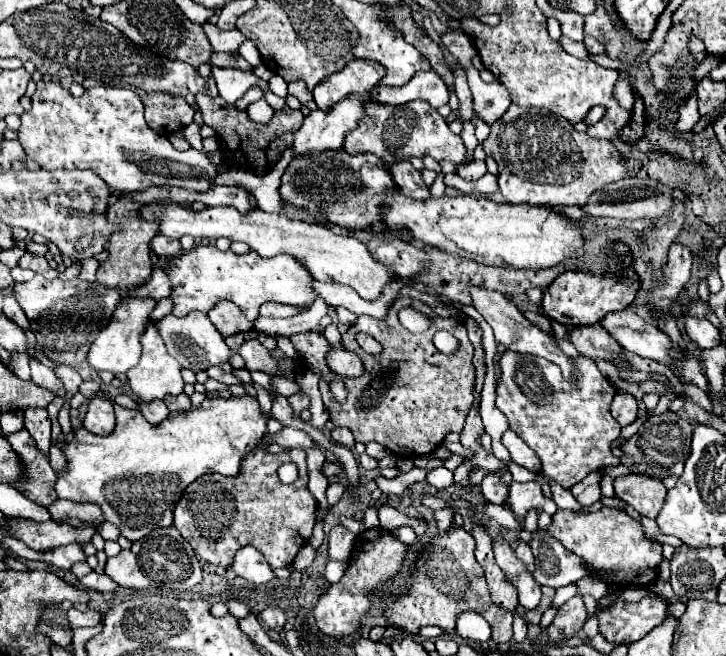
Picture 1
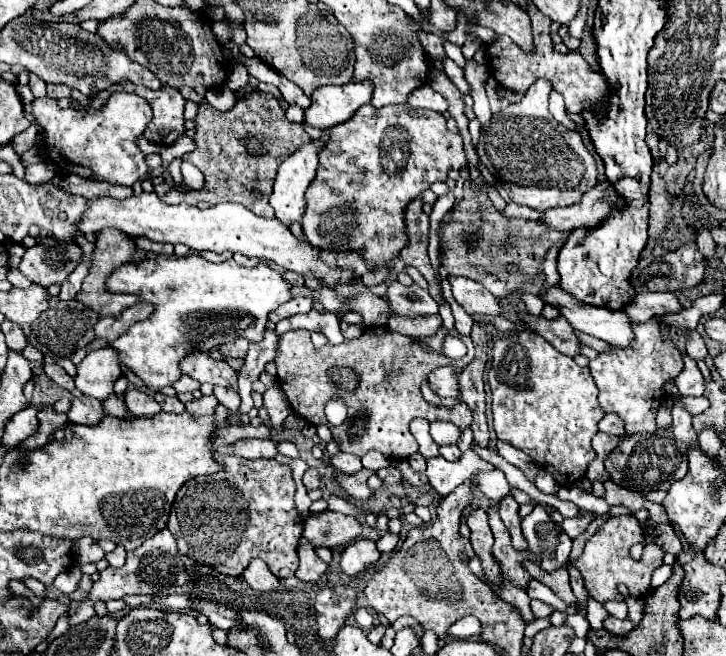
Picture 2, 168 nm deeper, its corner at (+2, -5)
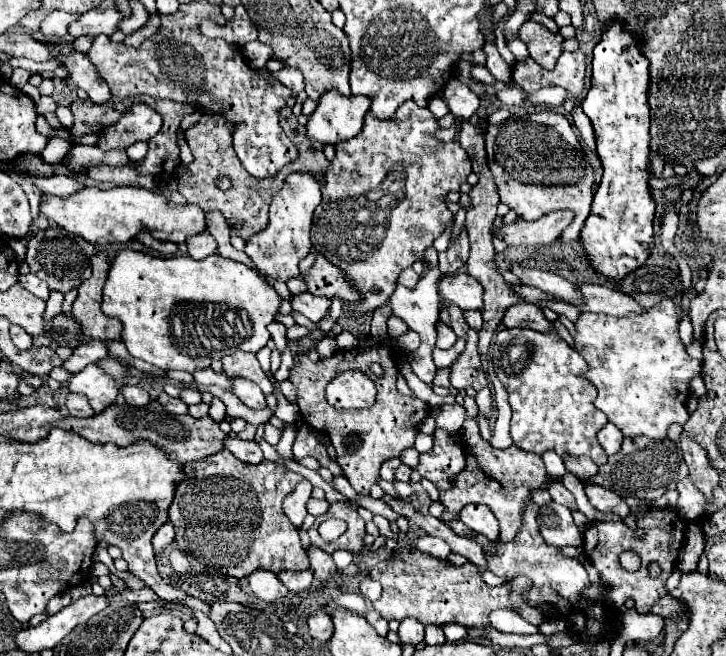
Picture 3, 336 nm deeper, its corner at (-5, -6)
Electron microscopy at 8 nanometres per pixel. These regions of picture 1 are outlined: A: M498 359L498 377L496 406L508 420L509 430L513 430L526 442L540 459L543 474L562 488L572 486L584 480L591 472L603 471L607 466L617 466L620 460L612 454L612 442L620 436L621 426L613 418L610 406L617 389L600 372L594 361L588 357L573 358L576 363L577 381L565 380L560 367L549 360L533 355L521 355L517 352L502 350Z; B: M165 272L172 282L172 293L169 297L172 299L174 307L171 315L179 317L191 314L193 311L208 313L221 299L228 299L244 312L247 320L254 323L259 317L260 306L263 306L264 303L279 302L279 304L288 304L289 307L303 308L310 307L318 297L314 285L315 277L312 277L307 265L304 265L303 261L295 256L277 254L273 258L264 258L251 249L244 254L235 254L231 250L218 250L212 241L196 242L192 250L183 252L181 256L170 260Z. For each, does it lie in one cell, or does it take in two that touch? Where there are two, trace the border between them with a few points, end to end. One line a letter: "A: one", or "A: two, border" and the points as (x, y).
A: one
B: one

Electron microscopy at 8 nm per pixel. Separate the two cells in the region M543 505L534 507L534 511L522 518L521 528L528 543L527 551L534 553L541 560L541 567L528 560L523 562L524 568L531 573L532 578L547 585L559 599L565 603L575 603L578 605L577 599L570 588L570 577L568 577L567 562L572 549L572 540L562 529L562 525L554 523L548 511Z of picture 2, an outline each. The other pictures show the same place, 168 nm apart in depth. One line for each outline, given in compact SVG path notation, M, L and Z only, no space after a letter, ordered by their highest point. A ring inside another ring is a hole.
M543 505L534 507L534 511L522 518L521 528L528 543L527 551L541 560L541 568L547 573L566 568L572 549L572 540L554 523Z
M528 560L523 562L523 566L527 569L528 573L531 573L532 578L547 585L559 599L562 599L565 603L575 603L578 605L577 599L570 588L568 569L560 568L550 574Z

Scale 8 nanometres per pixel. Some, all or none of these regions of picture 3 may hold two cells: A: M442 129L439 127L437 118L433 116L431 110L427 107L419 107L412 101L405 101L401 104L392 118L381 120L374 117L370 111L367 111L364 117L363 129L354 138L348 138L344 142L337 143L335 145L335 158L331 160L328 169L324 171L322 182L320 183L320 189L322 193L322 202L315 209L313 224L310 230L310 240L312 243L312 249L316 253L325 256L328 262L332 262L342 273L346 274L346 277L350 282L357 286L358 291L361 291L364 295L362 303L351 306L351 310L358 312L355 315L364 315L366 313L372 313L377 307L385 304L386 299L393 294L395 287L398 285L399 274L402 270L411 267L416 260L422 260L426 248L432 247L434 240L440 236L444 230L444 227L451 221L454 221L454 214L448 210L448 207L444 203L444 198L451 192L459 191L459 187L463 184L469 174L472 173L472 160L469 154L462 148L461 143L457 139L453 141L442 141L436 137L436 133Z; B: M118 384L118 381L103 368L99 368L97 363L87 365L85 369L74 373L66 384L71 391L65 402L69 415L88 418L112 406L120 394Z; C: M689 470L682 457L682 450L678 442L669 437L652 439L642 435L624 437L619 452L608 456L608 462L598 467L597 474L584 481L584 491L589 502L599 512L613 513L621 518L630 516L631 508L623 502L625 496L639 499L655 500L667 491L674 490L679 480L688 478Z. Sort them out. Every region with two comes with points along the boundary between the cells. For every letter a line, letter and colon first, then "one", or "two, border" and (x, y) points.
A: one
B: two, border (71, 393), (81, 392), (87, 398), (94, 414)
C: two, border (589, 481), (594, 481), (605, 488), (611, 489), (622, 498)

